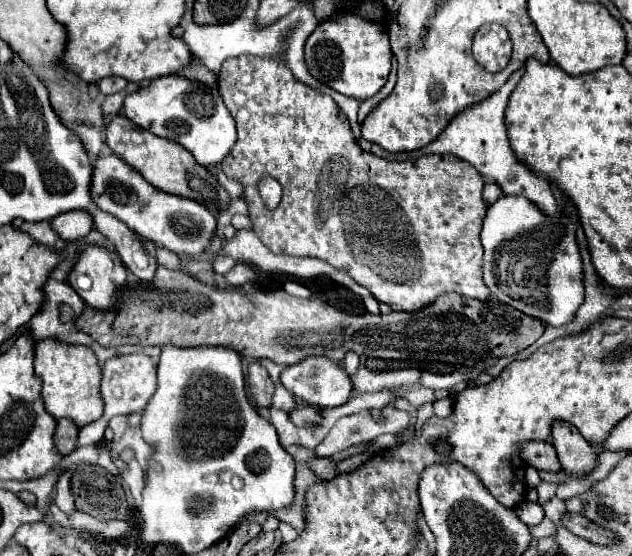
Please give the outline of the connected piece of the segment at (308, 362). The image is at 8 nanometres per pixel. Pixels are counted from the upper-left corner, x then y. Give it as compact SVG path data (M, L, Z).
M306 356L304 360L300 360L298 364L286 366L284 372L280 374L282 384L292 392L292 396L298 402L304 404L312 404L318 408L334 408L334 406L342 406L344 402L348 402L354 386L350 376L344 372L344 368L340 364L336 364L334 360L326 358L326 356Z

